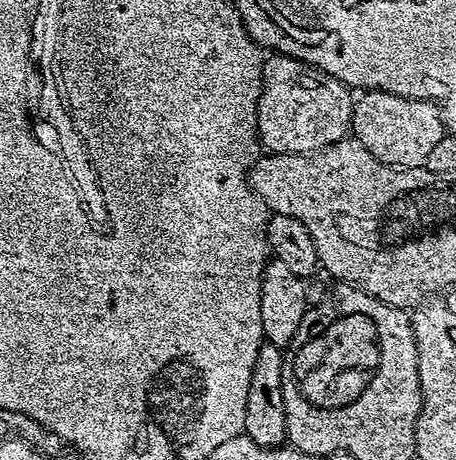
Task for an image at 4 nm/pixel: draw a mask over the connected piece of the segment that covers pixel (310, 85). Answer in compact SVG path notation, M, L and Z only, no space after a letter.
M285 54L263 59L258 98L258 143L270 154L300 154L327 148L348 132L348 108L342 105L339 85L314 74L306 76L302 61Z

